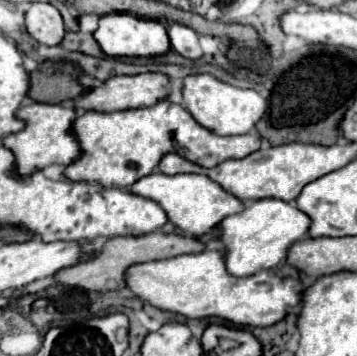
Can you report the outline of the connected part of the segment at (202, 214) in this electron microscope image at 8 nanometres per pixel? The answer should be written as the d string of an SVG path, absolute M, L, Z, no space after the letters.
M152 173L142 177L132 185L132 191L136 195L148 197L156 201L168 215L168 219L182 229L188 235L206 235L206 233L216 233L220 231L222 219L228 215L240 213L244 209L244 203L222 189L216 181L212 181L206 175L196 175L196 173L184 173L184 175L164 175L164 173Z

